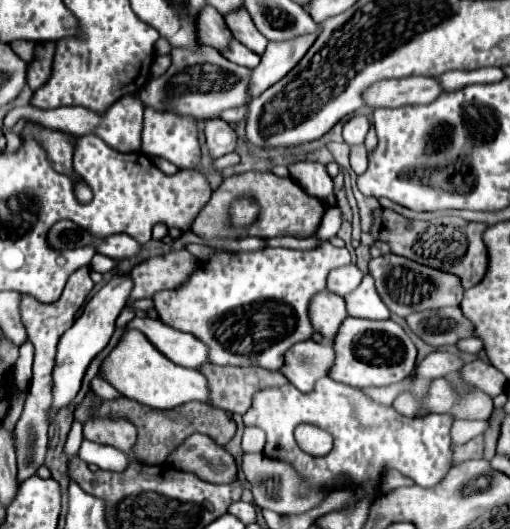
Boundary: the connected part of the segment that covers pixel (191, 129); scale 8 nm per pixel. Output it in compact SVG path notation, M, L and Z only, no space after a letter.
M145 110L141 150L149 156L161 156L179 168L193 168L199 162L197 122L177 118L177 114L157 114Z

